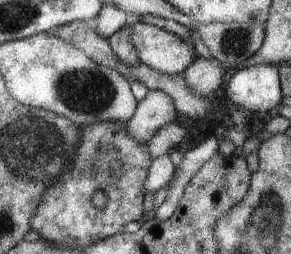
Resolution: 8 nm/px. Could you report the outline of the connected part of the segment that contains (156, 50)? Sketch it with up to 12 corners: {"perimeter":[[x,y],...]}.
{"perimeter":[[144,22],[130,26],[141,63],[182,73],[194,50],[176,34]]}

